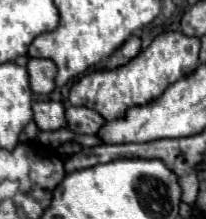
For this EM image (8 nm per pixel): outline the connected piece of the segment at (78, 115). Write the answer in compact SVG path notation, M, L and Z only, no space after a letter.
M67 106L65 118L67 118L69 130L79 132L79 134L95 134L105 122L101 114L97 114L91 108L83 108L83 106Z

